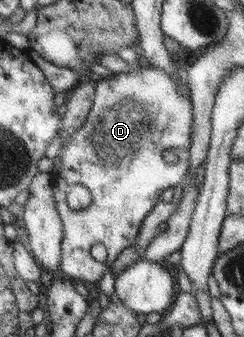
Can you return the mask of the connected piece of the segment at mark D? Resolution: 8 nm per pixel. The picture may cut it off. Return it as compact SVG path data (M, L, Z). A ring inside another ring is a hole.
M143 63L136 65L135 71L132 73L116 73L112 78L98 79L96 82L95 90L95 100L93 102L90 112L87 114L88 118L84 121L84 126L76 131L76 134L72 135L72 138L64 144L62 151L60 152L60 158L63 162L61 170L53 171L54 179L54 196L56 201L56 206L61 216L63 222L63 233L64 238L62 239L61 246L61 259L59 262L59 269L66 274L66 276L71 276L76 280L83 282L99 282L99 280L104 276L104 273L109 270L109 266L118 258L118 255L129 246L135 244L138 233L140 232L143 218L150 212L150 209L161 200L161 194L167 188L174 187L182 182L185 177L186 172L189 170L189 150L191 145L191 124L192 124L192 105L190 101L190 93L188 93L188 87L186 87L185 82L181 81L179 78L173 78L169 76L167 72L163 72L159 68L152 66L149 63ZM165 150L172 150L178 155L177 163L166 163L164 157L162 157L162 152ZM74 184L82 184L88 190L90 190L92 195L91 205L87 208L81 210L72 210L68 203L66 202L66 194L68 194L69 188ZM102 243L107 248L107 259L106 261L97 261L90 255L90 248L94 244Z

